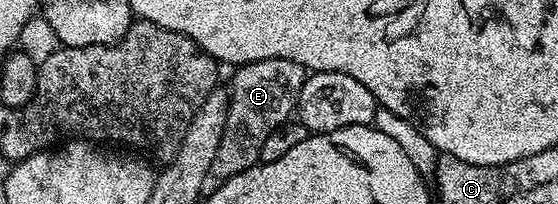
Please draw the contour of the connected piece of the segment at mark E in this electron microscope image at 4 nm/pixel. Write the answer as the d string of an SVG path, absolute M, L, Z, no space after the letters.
M261 59L248 65L238 66L234 70L229 84L231 106L225 123L225 135L221 135L221 147L217 147L217 159L213 159L210 180L215 183L227 181L233 175L241 175L241 171L249 171L260 164L261 147L265 147L265 139L287 117L296 112L299 104L299 92L307 82L308 70L301 63L293 63L293 59Z

